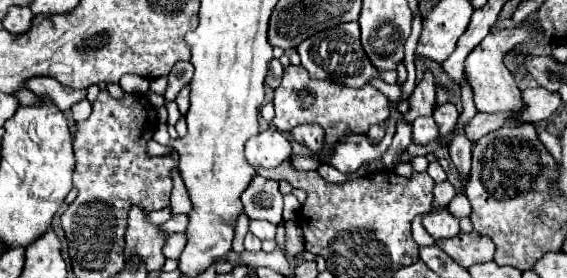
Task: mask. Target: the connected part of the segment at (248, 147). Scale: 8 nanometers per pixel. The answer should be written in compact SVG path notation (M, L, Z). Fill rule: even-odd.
M269 128L245 144L245 156L255 168L275 168L291 158L291 146L281 132Z

